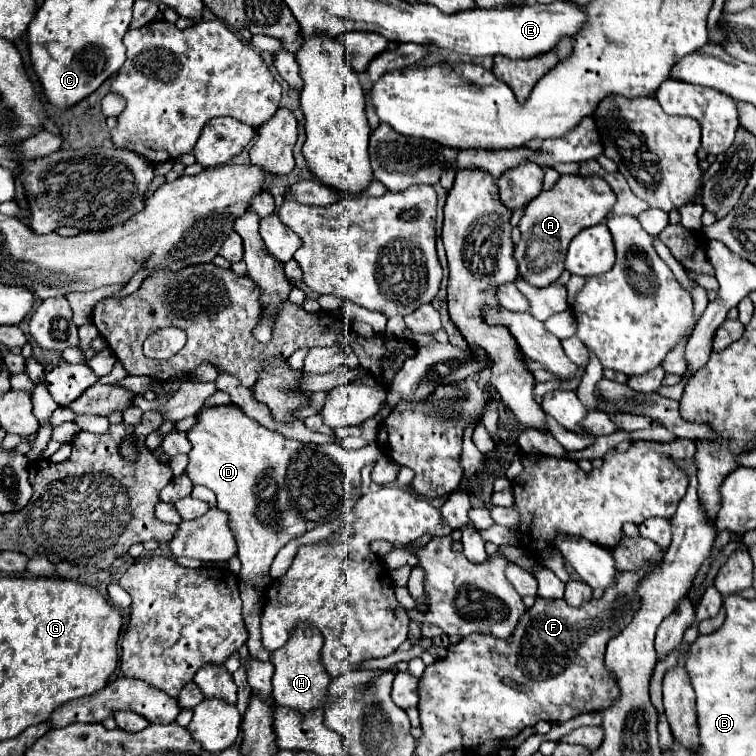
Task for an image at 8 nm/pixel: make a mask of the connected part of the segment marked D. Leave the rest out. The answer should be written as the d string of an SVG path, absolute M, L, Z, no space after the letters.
M217 405L205 407L197 415L195 425L187 431L187 439L193 445L189 451L189 465L187 477L195 485L209 487L217 497L217 507L229 513L229 525L237 537L241 559L241 577L253 585L257 591L263 591L269 585L267 575L273 557L285 547L291 539L301 537L305 531L311 531L319 525L335 521L345 509L353 507L361 497L361 467L377 461L383 457L379 447L367 445L363 449L351 451L345 449L341 443L327 443L327 445L313 445L301 441L289 441L279 431L269 431L259 425L255 419L247 417L239 405Z

